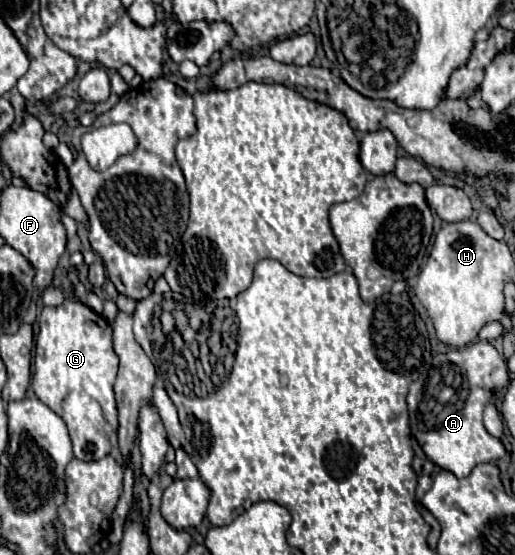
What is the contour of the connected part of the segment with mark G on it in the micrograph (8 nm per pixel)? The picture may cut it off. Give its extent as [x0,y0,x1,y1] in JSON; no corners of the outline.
[33,299,119,461]

